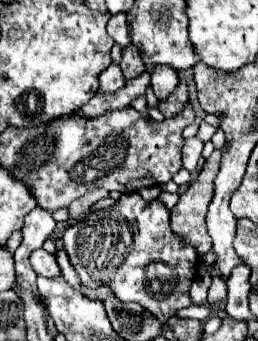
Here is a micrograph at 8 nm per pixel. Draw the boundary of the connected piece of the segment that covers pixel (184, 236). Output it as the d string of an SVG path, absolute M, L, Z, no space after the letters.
M222 150L212 152L204 162L198 178L186 188L178 204L172 208L172 230L182 240L184 246L192 246L198 256L204 256L212 248L212 240L206 232L206 212L212 200L216 170L220 168Z

